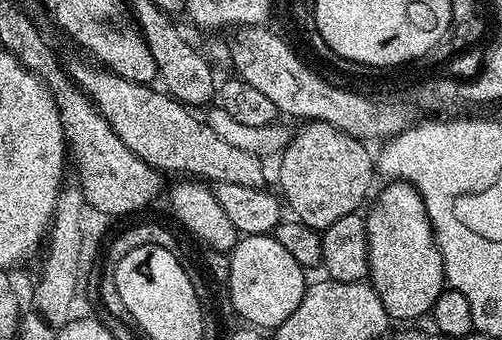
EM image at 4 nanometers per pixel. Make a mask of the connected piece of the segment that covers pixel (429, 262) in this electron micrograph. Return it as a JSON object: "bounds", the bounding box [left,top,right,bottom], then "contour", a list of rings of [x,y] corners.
{"bounds":[365,178,444,321],"contour":[[[398,178],[378,197],[365,213],[368,234],[369,283],[378,292],[391,321],[418,320],[434,307],[444,287],[442,255],[434,240],[434,231],[422,196],[414,185]]]}

